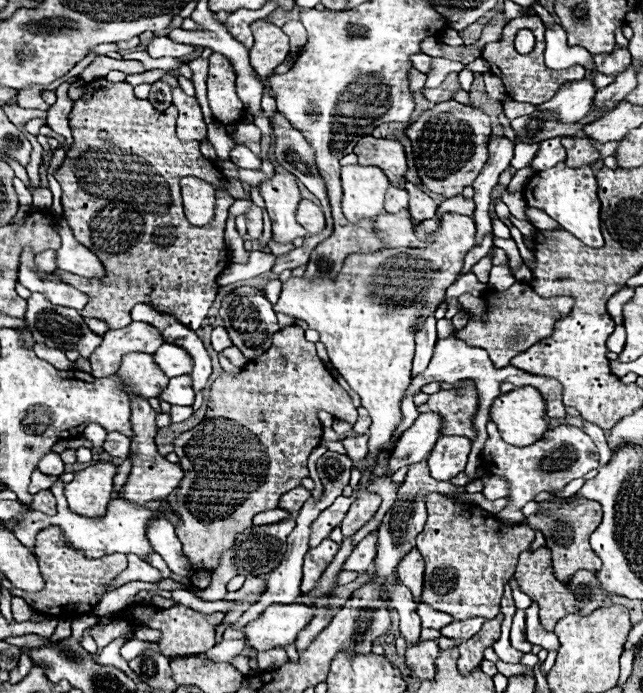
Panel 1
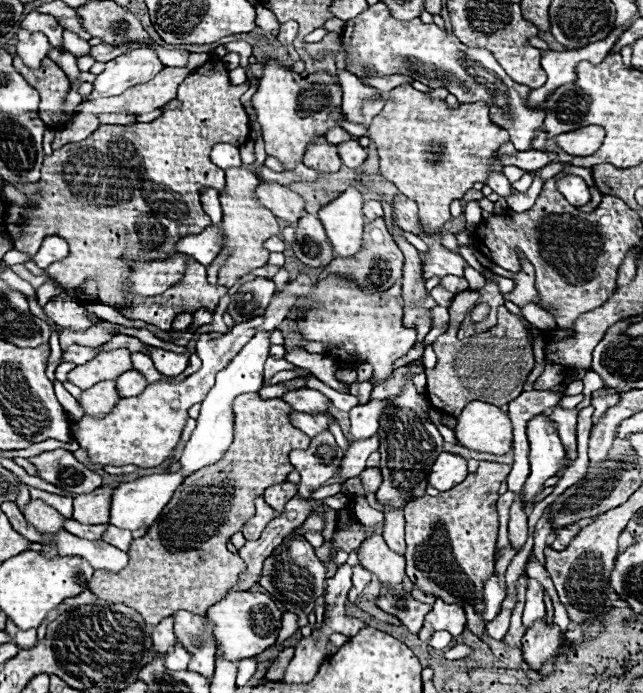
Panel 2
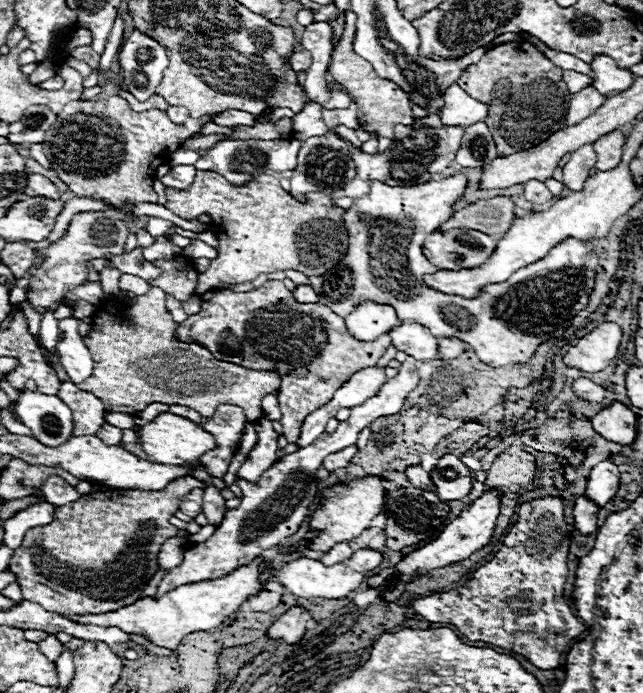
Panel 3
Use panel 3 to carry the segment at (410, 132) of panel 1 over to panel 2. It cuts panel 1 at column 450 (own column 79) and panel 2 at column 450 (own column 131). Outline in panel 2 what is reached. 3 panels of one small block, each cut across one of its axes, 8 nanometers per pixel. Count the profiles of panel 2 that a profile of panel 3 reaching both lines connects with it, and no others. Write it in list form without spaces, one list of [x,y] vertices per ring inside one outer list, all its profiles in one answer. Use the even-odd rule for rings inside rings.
[[[400,84],[394,90],[388,92],[388,100],[378,116],[374,116],[368,138],[374,140],[378,154],[380,154],[380,172],[390,182],[398,186],[398,190],[414,200],[420,208],[420,222],[422,228],[428,234],[434,234],[444,222],[448,222],[452,216],[448,212],[448,206],[452,200],[462,198],[474,182],[486,182],[490,172],[502,174],[502,164],[498,160],[500,152],[498,148],[510,142],[510,136],[504,128],[496,126],[490,120],[490,106],[480,102],[470,104],[458,104],[458,108],[448,108],[446,100],[432,100],[428,94],[418,92],[412,88],[412,84]]]

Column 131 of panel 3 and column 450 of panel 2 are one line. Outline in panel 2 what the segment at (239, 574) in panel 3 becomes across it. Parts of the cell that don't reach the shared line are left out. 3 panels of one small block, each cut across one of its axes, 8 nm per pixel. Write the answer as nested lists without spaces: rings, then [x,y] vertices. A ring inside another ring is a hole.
[[[436,600],[432,604],[432,610],[426,614],[426,622],[430,622],[434,630],[446,630],[452,636],[460,636],[466,626],[466,616],[462,606]]]

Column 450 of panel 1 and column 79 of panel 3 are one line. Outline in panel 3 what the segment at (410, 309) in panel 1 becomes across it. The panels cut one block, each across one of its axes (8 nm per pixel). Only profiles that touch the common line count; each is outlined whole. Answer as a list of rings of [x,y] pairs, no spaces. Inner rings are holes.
[[[80,212],[80,214],[76,214],[68,226],[68,232],[46,248],[46,260],[30,280],[28,302],[38,312],[42,312],[44,308],[54,310],[74,286],[80,286],[86,282],[88,260],[122,254],[126,238],[128,238],[126,222],[118,220],[112,212]]]

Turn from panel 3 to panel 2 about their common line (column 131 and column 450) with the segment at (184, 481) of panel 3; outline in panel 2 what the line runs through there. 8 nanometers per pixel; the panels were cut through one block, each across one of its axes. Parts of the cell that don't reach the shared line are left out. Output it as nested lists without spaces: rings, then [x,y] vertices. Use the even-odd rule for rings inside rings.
[[[482,460],[480,468],[452,490],[406,504],[406,574],[414,586],[446,604],[476,606],[482,602],[484,580],[494,574],[494,550],[500,526],[496,510],[498,488],[508,474],[508,464]]]

